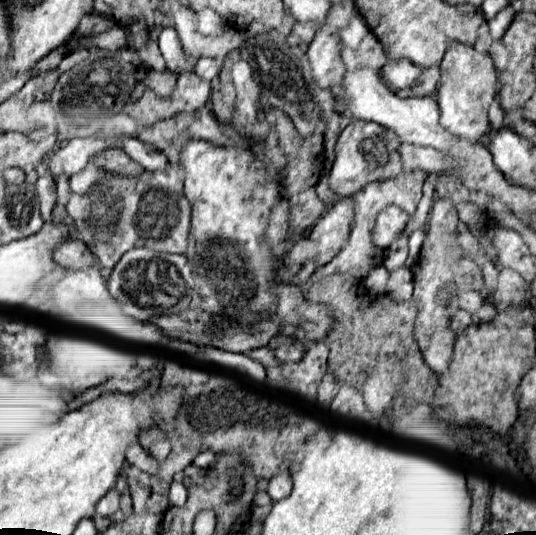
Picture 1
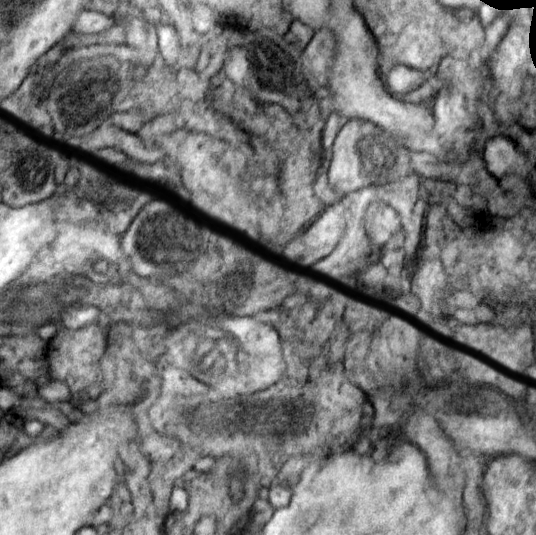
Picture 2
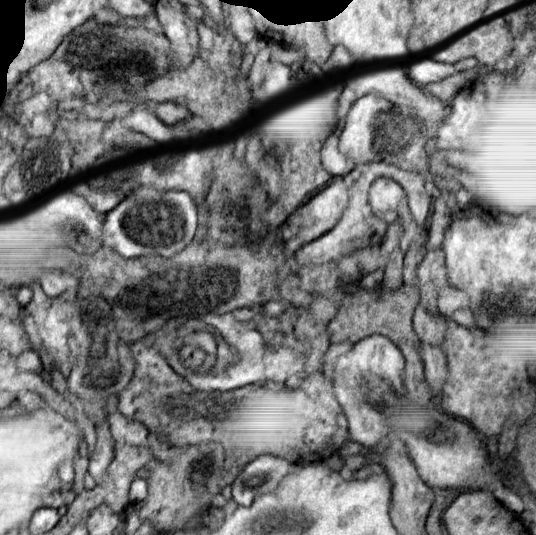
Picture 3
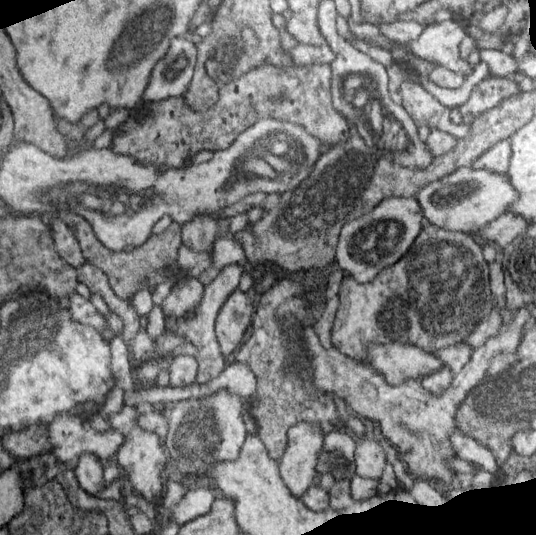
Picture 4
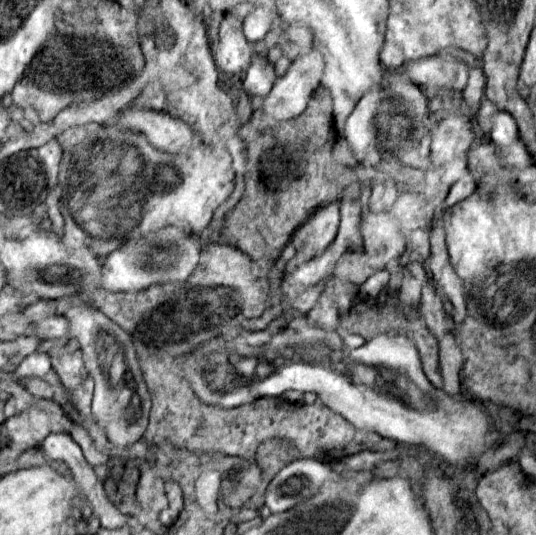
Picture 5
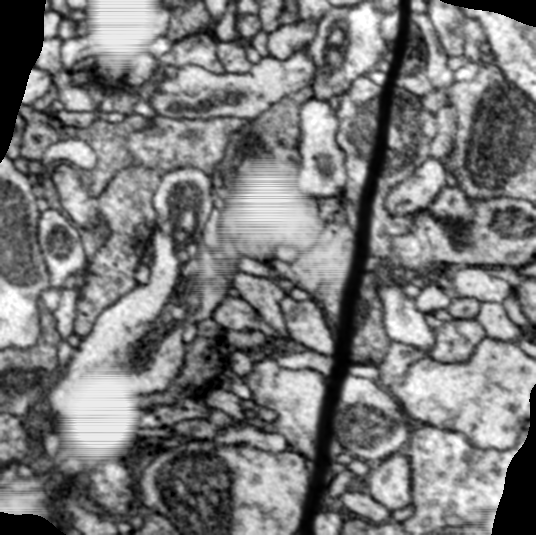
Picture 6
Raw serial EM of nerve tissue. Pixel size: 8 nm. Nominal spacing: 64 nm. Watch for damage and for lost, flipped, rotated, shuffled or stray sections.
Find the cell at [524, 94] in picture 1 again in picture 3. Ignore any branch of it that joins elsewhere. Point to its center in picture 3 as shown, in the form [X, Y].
[534, 72]

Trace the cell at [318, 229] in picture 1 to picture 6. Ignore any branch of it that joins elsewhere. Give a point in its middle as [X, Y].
[304, 320]

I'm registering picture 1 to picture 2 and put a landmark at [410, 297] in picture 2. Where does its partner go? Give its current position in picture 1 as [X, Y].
[412, 300]

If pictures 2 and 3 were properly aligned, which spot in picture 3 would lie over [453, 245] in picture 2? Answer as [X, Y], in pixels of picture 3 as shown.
[458, 235]

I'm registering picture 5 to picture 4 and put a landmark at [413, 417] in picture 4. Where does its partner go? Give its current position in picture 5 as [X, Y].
[182, 78]

